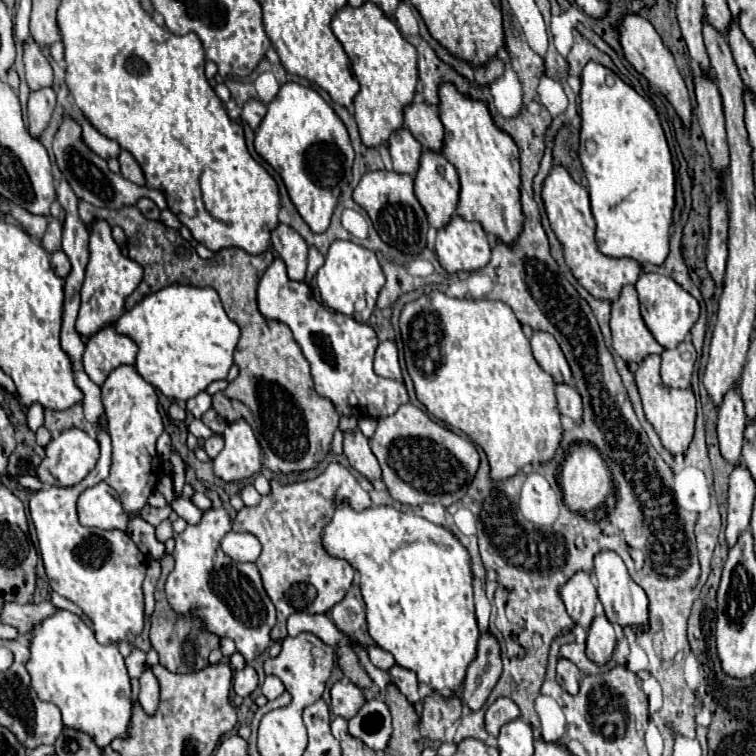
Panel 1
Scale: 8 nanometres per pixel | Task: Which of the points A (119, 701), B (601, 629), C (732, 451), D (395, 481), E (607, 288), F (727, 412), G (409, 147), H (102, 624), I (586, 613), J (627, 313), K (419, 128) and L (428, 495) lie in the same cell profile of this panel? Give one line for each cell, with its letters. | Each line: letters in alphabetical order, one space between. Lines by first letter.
A
B
C F
D L
E
G
H
I
J
K

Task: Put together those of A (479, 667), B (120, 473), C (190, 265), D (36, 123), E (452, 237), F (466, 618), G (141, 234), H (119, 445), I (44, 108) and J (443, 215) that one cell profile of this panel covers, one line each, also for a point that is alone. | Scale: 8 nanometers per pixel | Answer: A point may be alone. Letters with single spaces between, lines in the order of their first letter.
A
B H
C G
D I
E
F
J

